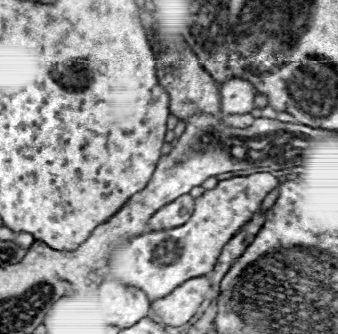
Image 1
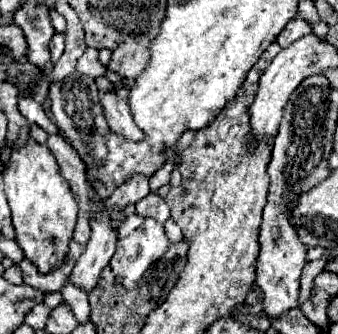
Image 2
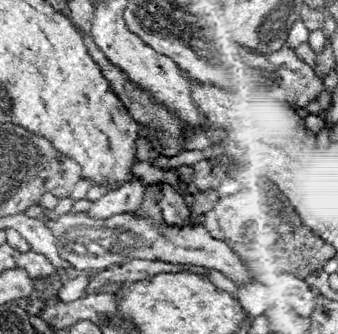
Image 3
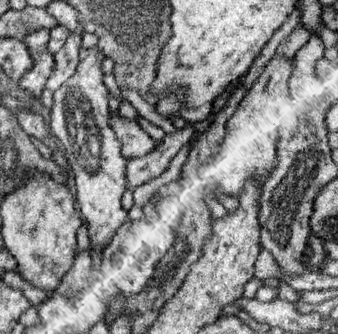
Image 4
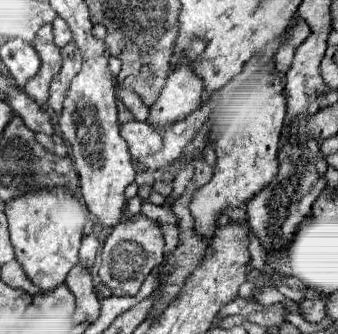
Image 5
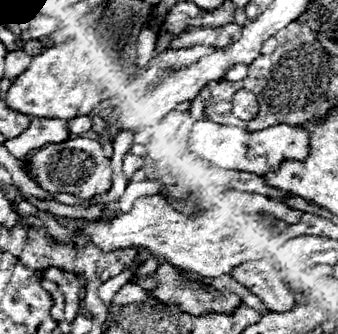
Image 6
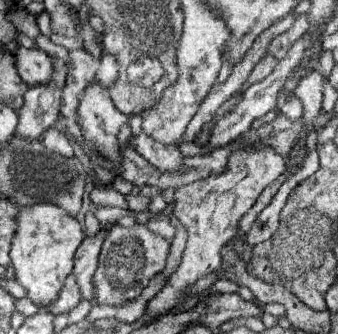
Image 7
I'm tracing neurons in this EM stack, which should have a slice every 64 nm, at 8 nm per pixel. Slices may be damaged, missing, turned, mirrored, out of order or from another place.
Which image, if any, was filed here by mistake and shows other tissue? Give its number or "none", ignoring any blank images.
1

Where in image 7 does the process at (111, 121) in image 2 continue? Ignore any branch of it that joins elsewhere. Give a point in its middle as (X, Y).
(166, 157)

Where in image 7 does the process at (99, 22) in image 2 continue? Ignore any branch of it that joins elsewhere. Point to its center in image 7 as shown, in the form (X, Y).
(143, 16)

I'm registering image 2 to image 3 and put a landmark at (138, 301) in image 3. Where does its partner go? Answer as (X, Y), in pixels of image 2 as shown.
(37, 173)

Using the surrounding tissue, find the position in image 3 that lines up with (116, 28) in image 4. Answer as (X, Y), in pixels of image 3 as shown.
(20, 178)

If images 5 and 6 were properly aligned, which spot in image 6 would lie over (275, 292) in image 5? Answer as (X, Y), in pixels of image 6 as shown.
(96, 317)

